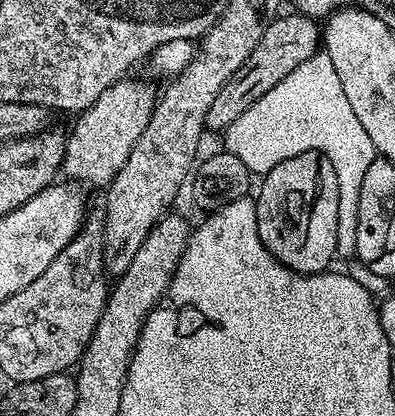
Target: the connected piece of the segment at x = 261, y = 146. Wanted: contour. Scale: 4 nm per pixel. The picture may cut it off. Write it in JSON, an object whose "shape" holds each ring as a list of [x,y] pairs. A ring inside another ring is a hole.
{"shape":[[[318,50],[309,60],[302,62],[302,66],[294,66],[274,90],[266,90],[246,114],[241,114],[222,133],[223,151],[234,154],[248,167],[249,173],[253,177],[263,178],[278,162],[286,162],[286,158],[294,158],[294,154],[303,152],[332,152],[336,156],[336,177],[344,180],[344,224],[352,224],[352,232],[358,232],[358,194],[362,194],[362,182],[366,179],[366,170],[370,170],[370,162],[378,159],[378,153],[374,142],[370,142],[370,134],[366,134],[366,129],[362,127],[362,122],[358,122],[354,110],[350,107],[350,102],[346,98],[346,93],[342,91],[342,82],[338,78],[338,73],[334,71],[334,62],[330,62],[330,54],[323,50]]]}

